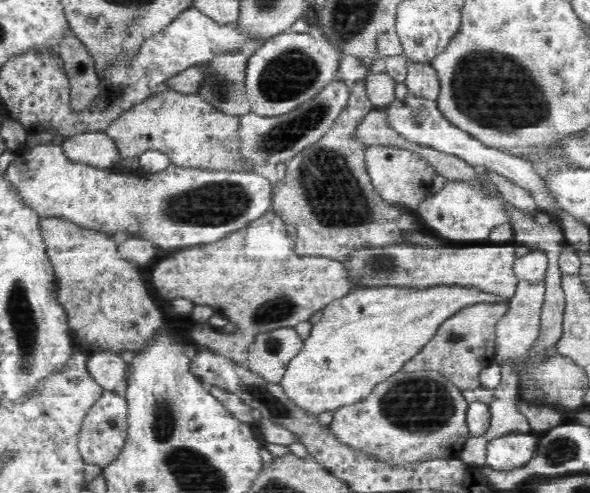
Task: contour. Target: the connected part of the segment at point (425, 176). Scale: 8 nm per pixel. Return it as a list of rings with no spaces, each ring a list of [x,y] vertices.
[[[369,146],[367,149],[367,168],[374,188],[382,199],[392,204],[401,204],[417,213],[422,198],[430,194],[432,182],[436,176],[434,166],[423,160],[416,152],[396,146]]]

